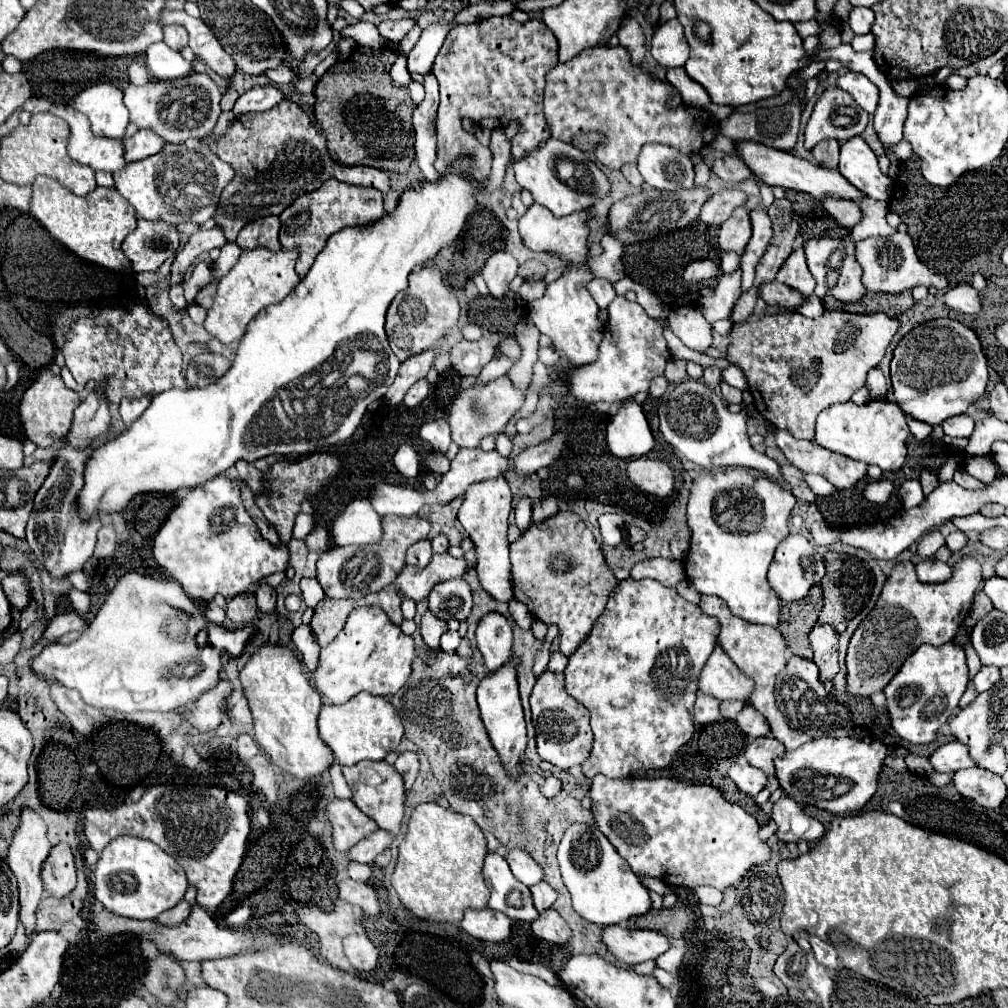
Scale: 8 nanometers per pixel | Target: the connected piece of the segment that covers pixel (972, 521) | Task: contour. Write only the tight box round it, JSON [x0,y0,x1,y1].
[952,514,998,532]

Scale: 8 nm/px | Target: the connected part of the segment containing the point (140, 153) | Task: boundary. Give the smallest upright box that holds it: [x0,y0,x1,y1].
[124,130,164,162]

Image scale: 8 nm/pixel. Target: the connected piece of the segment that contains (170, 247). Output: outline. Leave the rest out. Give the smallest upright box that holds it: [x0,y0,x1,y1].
[122,220,178,272]

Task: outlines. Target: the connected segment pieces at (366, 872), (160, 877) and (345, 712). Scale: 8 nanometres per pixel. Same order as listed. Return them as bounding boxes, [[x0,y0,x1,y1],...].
[[348,862,372,882],[94,836,186,920],[318,692,404,766]]

